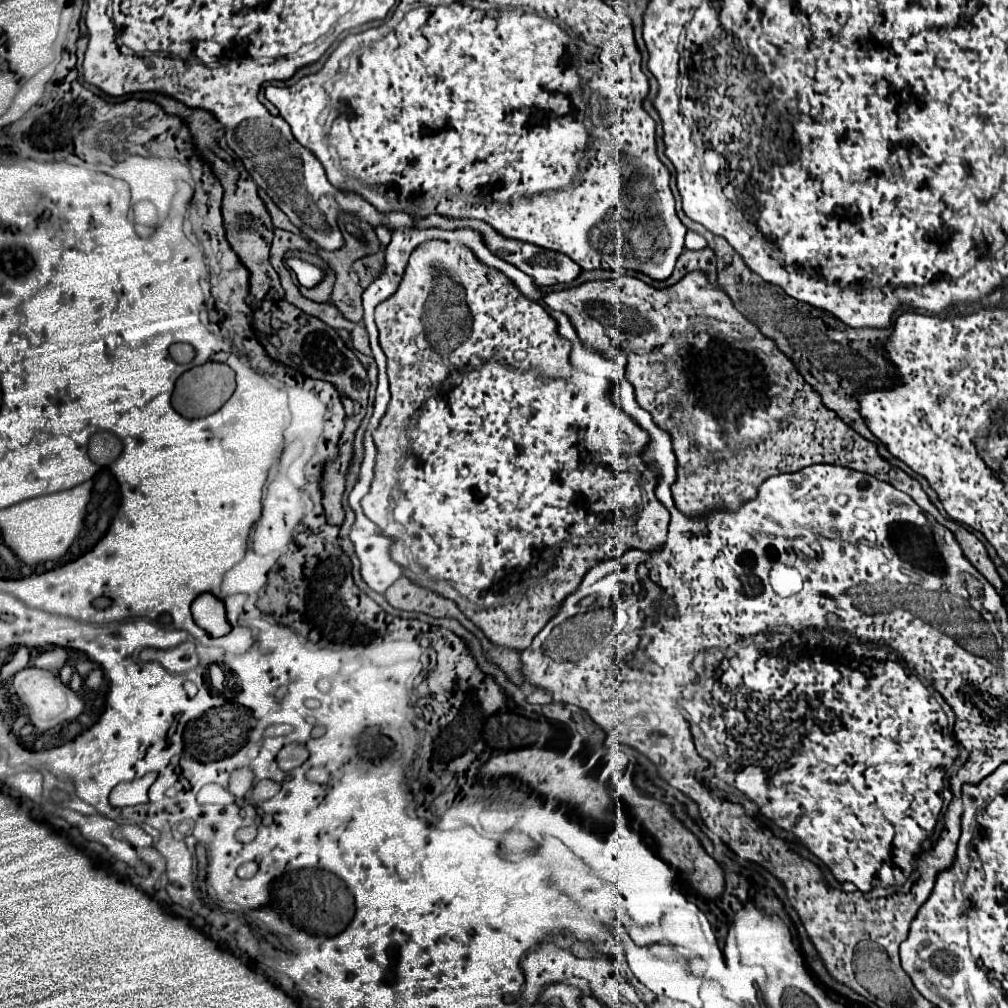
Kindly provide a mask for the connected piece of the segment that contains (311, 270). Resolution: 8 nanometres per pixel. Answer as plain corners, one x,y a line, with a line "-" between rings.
290,258
286,264
294,270
298,282
300,282
302,286
308,286
308,288
310,288
310,286
316,286
316,284
322,280
322,270
310,266
310,264
306,264
306,262
298,260
298,258

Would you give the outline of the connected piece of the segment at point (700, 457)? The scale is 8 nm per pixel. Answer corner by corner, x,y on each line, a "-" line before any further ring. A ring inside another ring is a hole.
696,270
696,272
688,272
674,286
668,286
662,290
642,282
640,278
620,276
614,280
592,280
592,282
584,282
576,288
544,294
544,304
552,310
564,312
570,318
574,330
578,330
578,336
582,338
582,344
586,348
600,352
604,358
612,358
616,348
626,352
626,356
628,356
626,378
636,390
636,400
644,408
648,408
654,422
660,428
668,430
670,438
672,438
672,446
674,446
676,460
678,460
678,478
672,486
672,498
674,498
676,508
690,518
700,518
700,516
706,516
706,514
716,512
716,510
734,510
734,502
738,502
738,498
744,502
756,498
758,486
764,480
768,480
770,476
784,474
784,472
798,472
798,470
812,466
812,464
848,466
848,468
854,468
858,472
868,472
880,480
886,480
894,488
910,494
912,500
924,512
932,514
940,524
944,524
946,528
950,528
954,532
954,536
960,542
968,560
984,574
984,578
996,590
1000,590
1002,578
998,576
996,566
992,564
984,544
972,532
968,532
964,526
960,526
958,522
944,518
936,510
936,506
932,506
932,502
928,500
920,482
916,478
910,478
898,466
890,464
886,458
882,458
878,454
878,446
874,442
868,442
866,438
862,438
858,432
854,432
850,426
846,426
846,422
842,422
838,418
838,414
834,414
832,410
826,410
826,406
822,406
822,410
818,410
816,406
822,400
818,393
812,390
812,386
806,384
802,374
798,374
794,362
790,362
790,358
786,358
786,354
782,354
778,350
778,346
772,338
766,338
758,330
758,326
754,326
750,320
746,320
746,316
742,316
734,308
734,302
730,302
730,296
724,290
718,288
718,294
714,296
714,292
708,290
710,286
706,286
706,284
710,284
708,274
702,270
-
662,328
664,330
682,330
684,328
682,330
684,340
678,344
676,356
664,356
664,354
656,352
656,348
662,344
662,338
660,338
660,342
656,342
650,336
652,334
662,336
-
678,382
680,382
680,386
692,390
682,400
676,396
678,390
674,390
674,388
678,388
676,386
-
668,402
672,402
676,408
668,408
-
774,430
780,430
780,440
772,438

